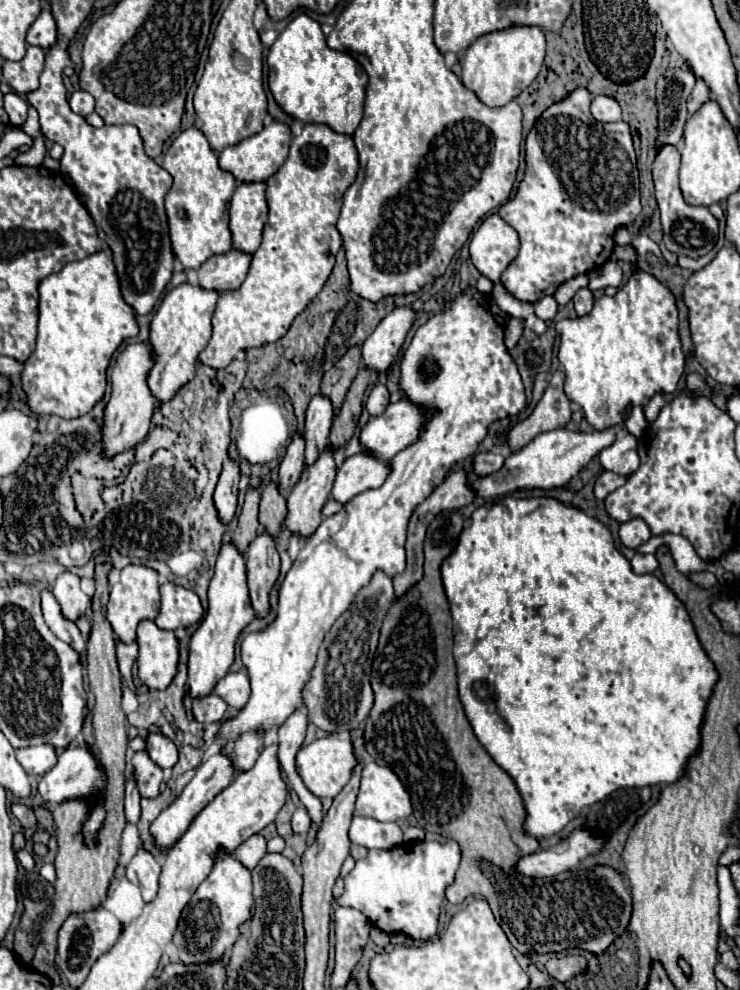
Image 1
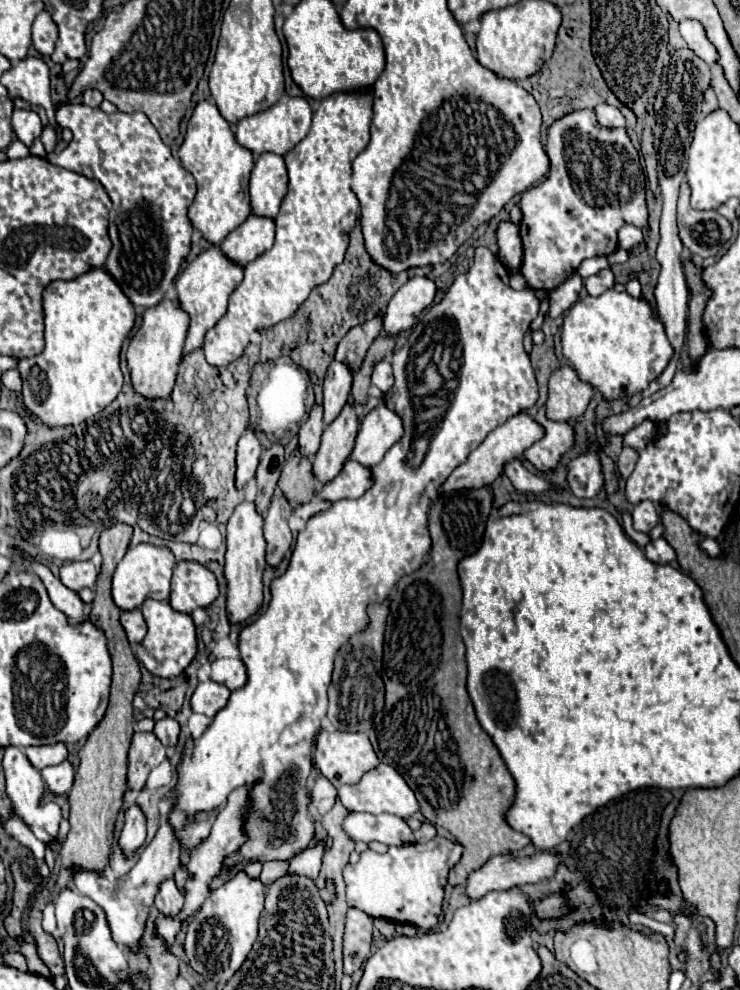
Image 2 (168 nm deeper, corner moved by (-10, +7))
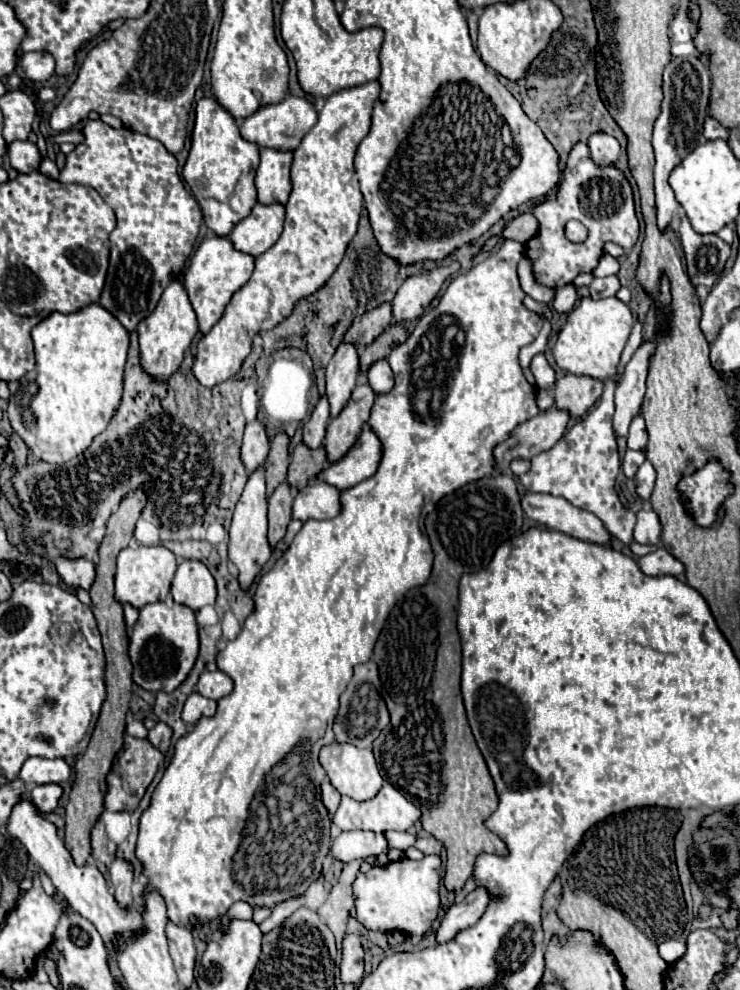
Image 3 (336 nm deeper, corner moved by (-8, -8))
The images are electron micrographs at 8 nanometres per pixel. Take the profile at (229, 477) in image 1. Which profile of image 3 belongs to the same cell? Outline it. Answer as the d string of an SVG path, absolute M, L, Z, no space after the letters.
M253 421L245 427L241 451L243 451L241 463L247 471L247 475L257 471L265 463L265 457L267 457L267 451L269 451L269 439L265 435L265 427L259 421Z

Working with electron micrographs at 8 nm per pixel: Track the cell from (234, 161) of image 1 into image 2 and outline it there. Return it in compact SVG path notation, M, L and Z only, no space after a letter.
M283 96L279 102L269 106L263 112L257 112L253 116L245 116L235 124L235 136L241 146L249 148L253 154L261 152L275 152L275 154L287 154L299 140L303 140L311 128L311 106L307 98L303 96Z

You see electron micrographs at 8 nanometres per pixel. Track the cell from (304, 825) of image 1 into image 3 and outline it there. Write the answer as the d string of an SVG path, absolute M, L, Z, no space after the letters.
M325 779L325 781L321 783L321 801L323 801L323 805L327 807L327 811L329 811L331 815L337 811L339 799L341 799L341 795L331 787L329 779Z

